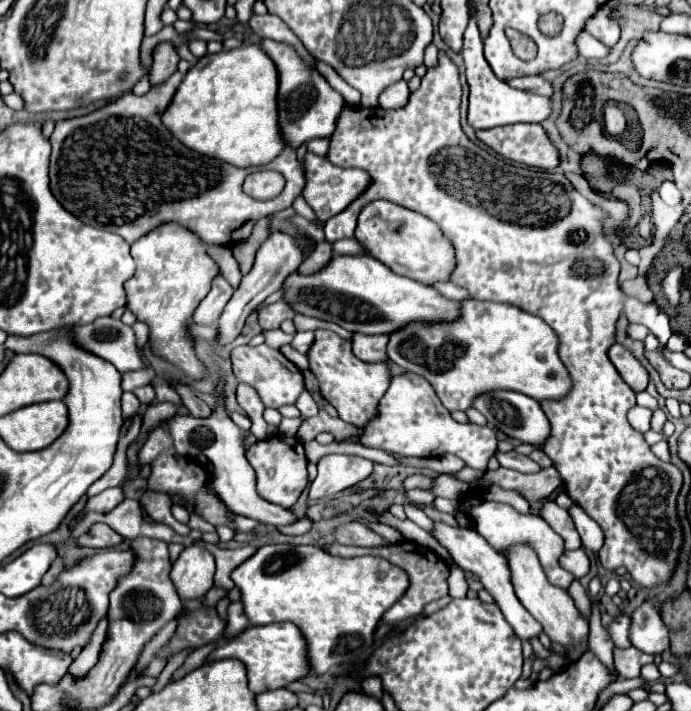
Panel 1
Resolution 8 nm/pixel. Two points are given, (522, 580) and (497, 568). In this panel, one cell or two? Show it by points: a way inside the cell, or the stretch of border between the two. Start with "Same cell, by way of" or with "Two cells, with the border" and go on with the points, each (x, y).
Two cells, with the border (503, 554), (509, 564), (511, 583), (515, 593), (523, 607), (542, 625), (542, 632)

